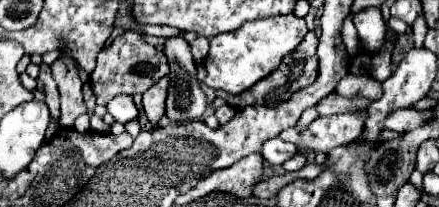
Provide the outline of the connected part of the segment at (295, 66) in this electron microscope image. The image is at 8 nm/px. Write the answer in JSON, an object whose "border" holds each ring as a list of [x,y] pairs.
{"border":[[[308,32],[304,36],[304,40],[300,42],[300,46],[296,46],[296,50],[292,50],[290,54],[284,56],[282,64],[272,72],[268,74],[266,78],[262,78],[260,82],[256,82],[252,86],[252,90],[246,90],[244,94],[238,94],[238,96],[230,96],[230,94],[224,94],[224,92],[216,92],[218,98],[224,98],[230,106],[234,106],[236,110],[248,106],[248,104],[268,104],[268,94],[270,94],[270,102],[272,104],[280,104],[284,100],[288,100],[296,90],[312,84],[316,80],[316,74],[318,74],[318,56],[316,56],[316,46],[318,46],[318,38],[314,32]]]}

